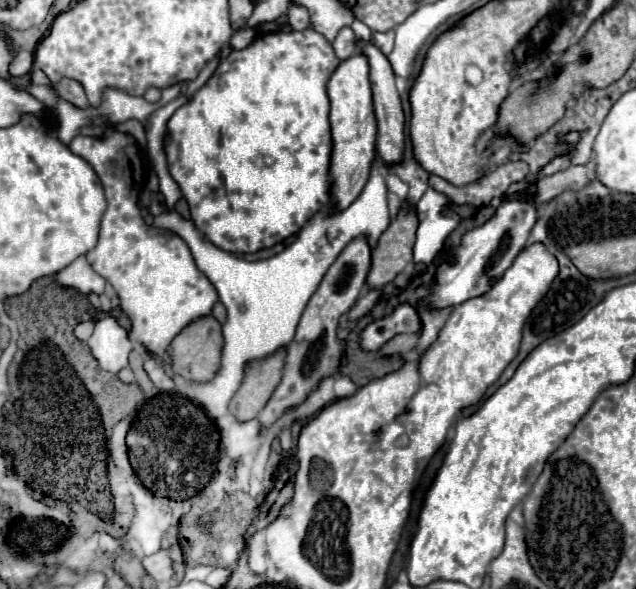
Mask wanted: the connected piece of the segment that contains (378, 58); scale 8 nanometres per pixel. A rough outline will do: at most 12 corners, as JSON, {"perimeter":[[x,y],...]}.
{"perimeter":[[356,41],[370,65],[376,149],[400,161],[404,113],[394,71],[378,45]]}

